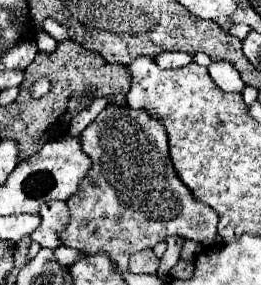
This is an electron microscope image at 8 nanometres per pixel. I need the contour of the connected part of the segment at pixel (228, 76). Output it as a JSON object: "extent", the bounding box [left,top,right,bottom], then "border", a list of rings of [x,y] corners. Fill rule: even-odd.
{"extent":[209,62,245,94],"border":[[[213,62],[209,66],[209,74],[211,74],[215,86],[219,90],[223,90],[223,92],[237,92],[237,94],[241,94],[245,90],[245,84],[243,84],[239,72],[231,64]]]}

